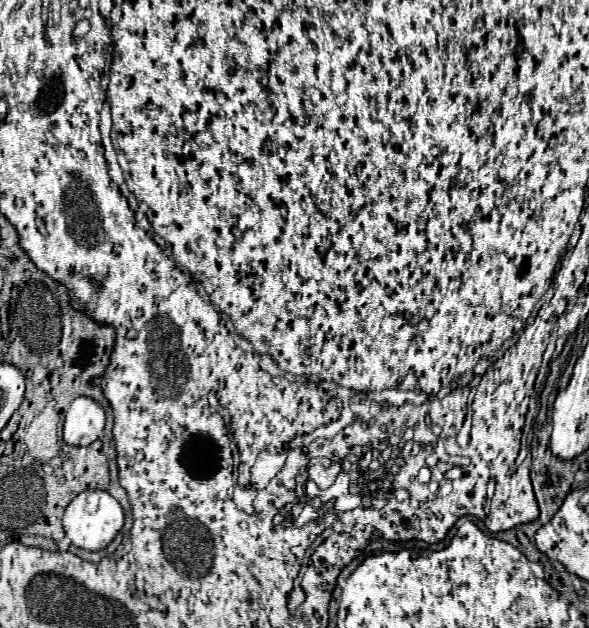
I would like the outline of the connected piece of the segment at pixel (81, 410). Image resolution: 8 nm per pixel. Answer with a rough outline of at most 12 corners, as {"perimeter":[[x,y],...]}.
{"perimeter":[[90,397],[70,403],[68,445],[90,445],[104,429],[104,409]]}

